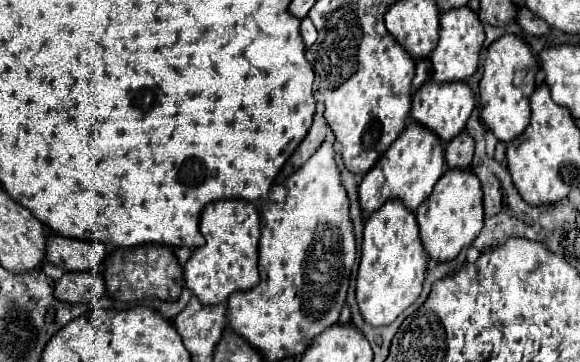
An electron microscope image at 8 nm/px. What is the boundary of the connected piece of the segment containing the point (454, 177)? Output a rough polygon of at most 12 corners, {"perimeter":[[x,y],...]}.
{"perimeter":[[448,170],[418,206],[430,260],[454,260],[484,222],[480,182]]}

